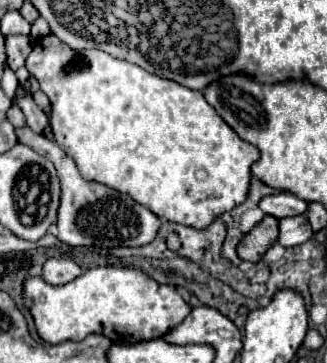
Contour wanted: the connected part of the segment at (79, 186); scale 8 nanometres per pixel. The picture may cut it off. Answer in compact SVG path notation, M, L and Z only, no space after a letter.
M29 127L17 129L19 143L29 145L37 153L41 153L45 159L53 161L57 175L61 179L61 205L59 205L59 217L57 217L57 229L59 235L57 239L63 241L69 247L139 247L147 245L155 239L161 219L151 213L147 207L139 205L135 199L131 199L125 193L119 193L103 183L93 183L85 181L79 171L75 161L51 139L33 133Z

